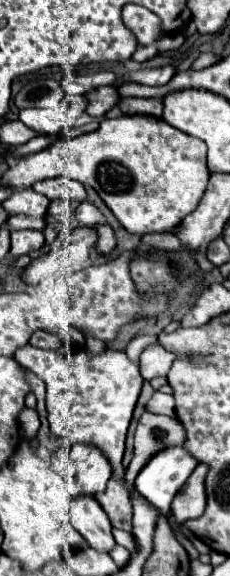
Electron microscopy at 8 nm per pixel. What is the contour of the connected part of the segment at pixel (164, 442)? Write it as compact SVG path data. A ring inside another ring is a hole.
M144 412L134 434L134 458L126 468L126 482L134 486L134 478L142 470L142 466L146 466L146 460L182 442L184 442L184 428L176 418Z

